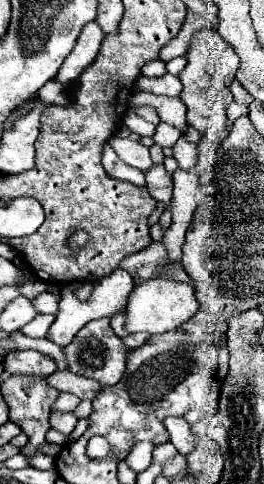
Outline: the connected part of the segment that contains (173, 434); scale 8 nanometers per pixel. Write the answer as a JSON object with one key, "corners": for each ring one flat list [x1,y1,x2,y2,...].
{"corners":[[166,418,164,420,168,432,170,432,170,442,176,446,176,450,180,454,188,454,194,450,194,444,196,444,196,434,190,430,190,424,184,420,184,418]]}

